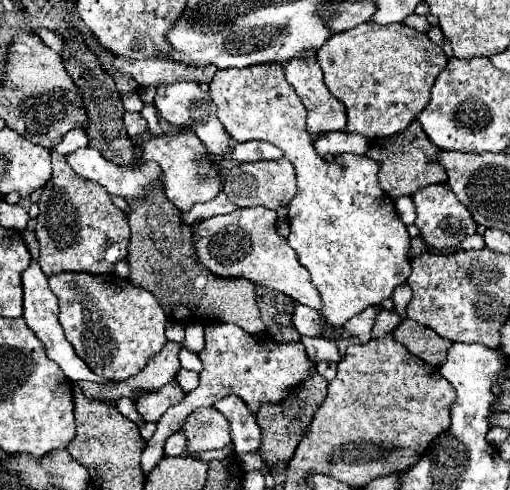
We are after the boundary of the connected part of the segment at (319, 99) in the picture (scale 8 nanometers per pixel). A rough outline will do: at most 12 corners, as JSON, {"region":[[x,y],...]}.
{"region":[[292,58],[286,80],[306,106],[306,130],[346,130],[346,108],[320,64]]}

